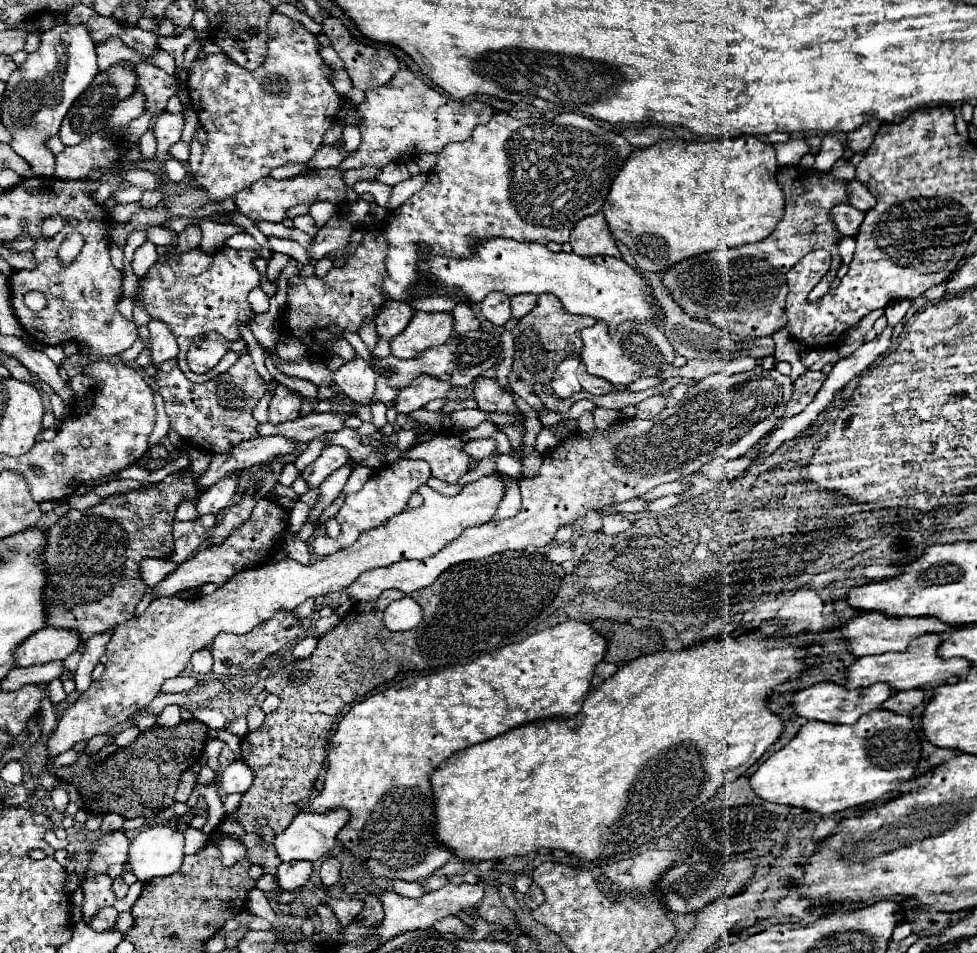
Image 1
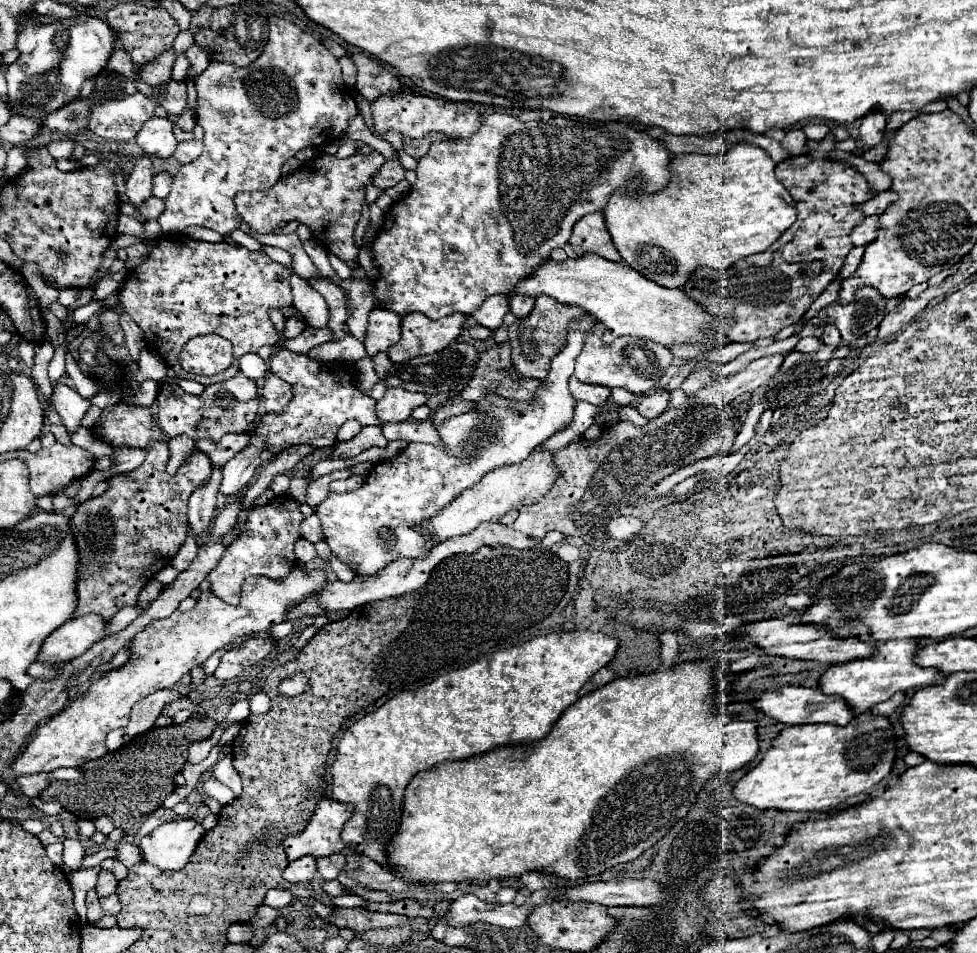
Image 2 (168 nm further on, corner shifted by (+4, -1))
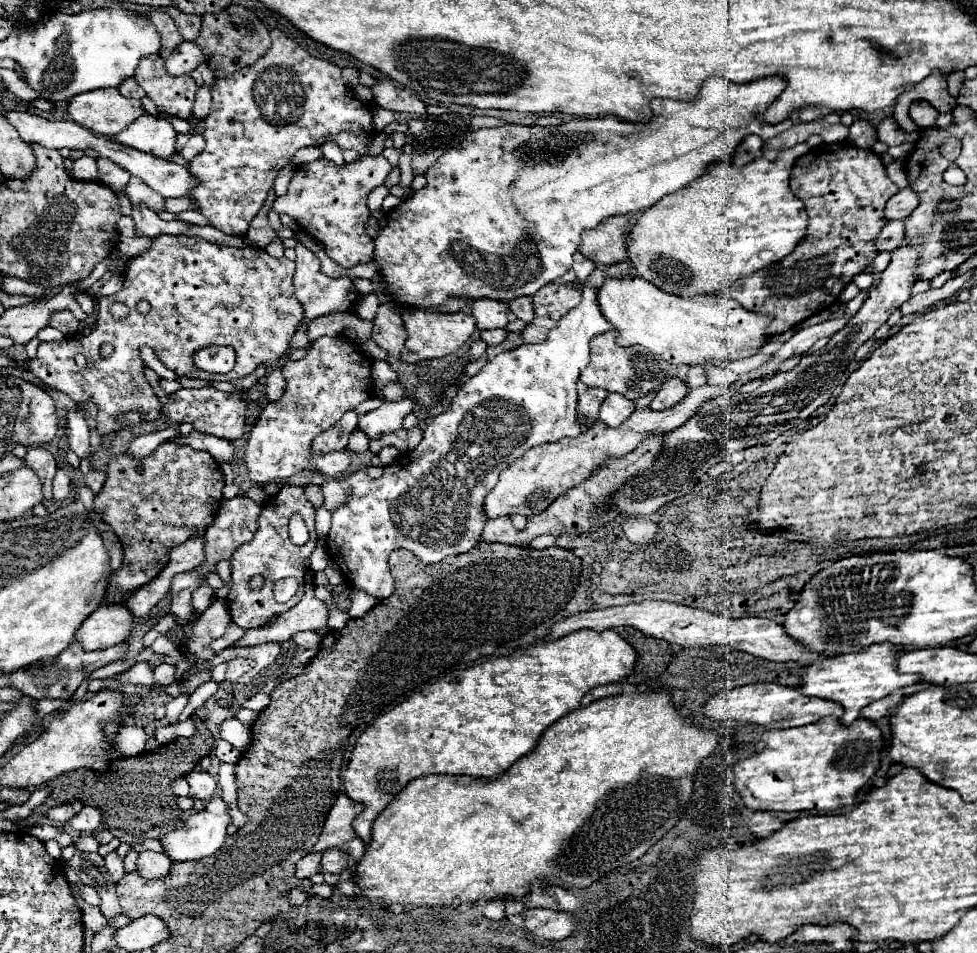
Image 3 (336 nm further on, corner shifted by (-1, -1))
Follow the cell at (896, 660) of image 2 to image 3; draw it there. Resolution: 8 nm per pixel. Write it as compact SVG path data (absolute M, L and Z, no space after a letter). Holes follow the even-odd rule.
M874 644L856 654L842 654L842 656L818 660L812 666L808 666L804 672L802 692L806 696L840 702L844 706L844 716L840 718L840 722L844 726L850 726L860 716L864 706L892 694L894 690L920 682L918 676L914 676L914 674L898 672L896 664L898 664L898 652L892 644Z

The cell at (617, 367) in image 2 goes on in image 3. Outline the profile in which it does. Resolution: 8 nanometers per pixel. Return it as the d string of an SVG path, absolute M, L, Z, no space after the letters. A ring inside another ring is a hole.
M614 330L598 334L592 340L592 344L590 344L590 348L592 348L590 364L582 370L580 380L586 386L604 388L608 392L618 392L618 394L622 394L630 400L638 400L638 398L646 396L648 392L658 390L662 386L662 382L668 378L672 366L666 364L666 360L662 360L660 356L654 356L654 354L632 354L630 348L616 346L614 340L616 340Z

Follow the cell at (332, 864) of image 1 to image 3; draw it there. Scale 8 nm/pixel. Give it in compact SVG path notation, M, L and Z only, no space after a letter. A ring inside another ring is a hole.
M330 848L328 852L322 854L322 870L330 872L330 874L340 874L346 866L348 866L348 852Z

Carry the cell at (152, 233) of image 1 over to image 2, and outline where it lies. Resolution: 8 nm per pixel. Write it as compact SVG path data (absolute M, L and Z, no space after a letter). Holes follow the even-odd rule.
M121 214L119 216L119 224L117 224L119 228L119 232L123 232L123 234L133 234L133 236L143 236L143 232L145 232L145 228L143 228L143 224L141 222L137 222L135 218L131 218L131 216L125 216L125 214Z

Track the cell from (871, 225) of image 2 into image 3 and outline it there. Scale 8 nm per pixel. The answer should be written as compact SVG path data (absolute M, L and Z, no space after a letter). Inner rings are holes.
M888 220L882 228L882 232L878 234L878 240L874 240L874 244L878 244L878 250L892 252L894 248L902 246L902 240L904 240L904 222Z

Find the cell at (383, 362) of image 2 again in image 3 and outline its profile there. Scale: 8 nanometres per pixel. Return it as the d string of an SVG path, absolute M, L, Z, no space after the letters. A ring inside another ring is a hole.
M388 382L382 392L384 392L384 398L388 400L398 400L400 396L404 396L404 388L400 382Z

